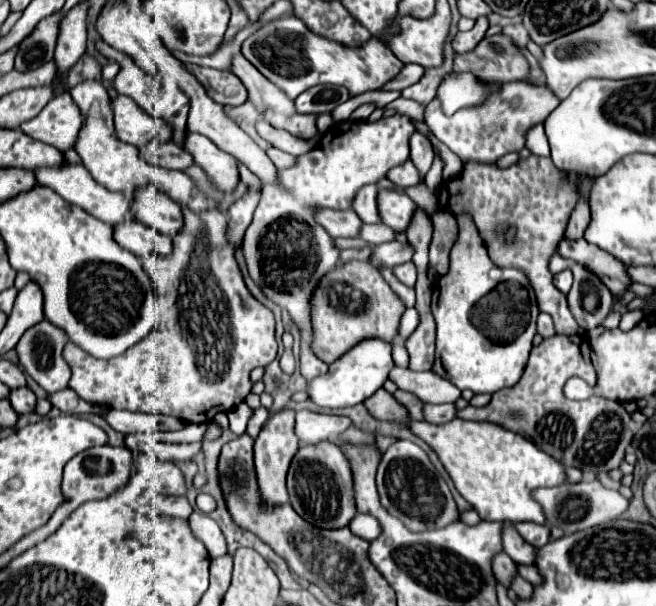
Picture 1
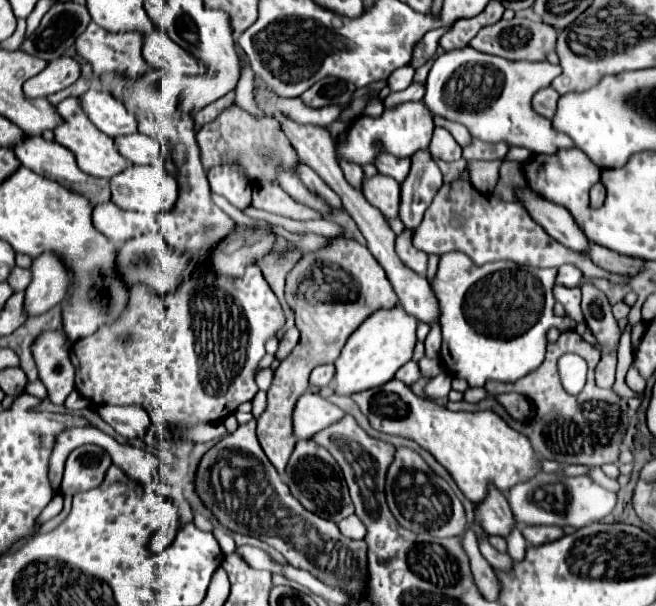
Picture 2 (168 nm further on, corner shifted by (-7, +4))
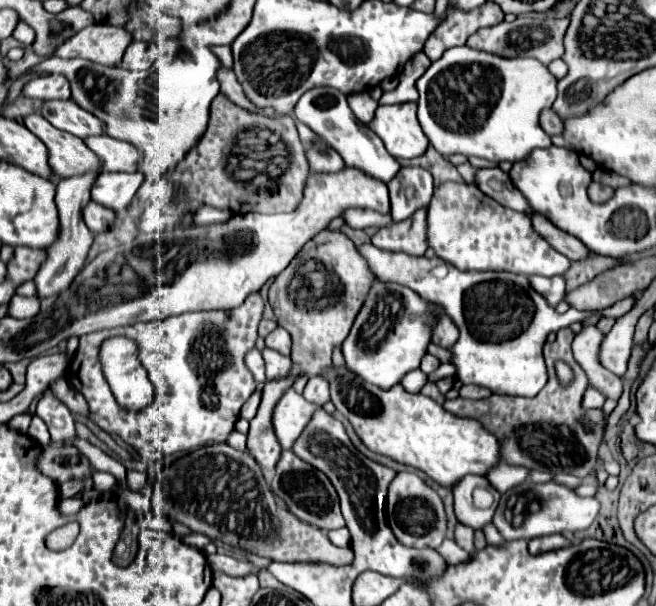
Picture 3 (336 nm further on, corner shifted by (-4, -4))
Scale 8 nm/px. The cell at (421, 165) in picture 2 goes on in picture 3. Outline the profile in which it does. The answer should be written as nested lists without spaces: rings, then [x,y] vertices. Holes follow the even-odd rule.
[[[406,166],[392,182],[388,182],[388,190],[392,204],[392,222],[402,222],[410,218],[416,210],[426,208],[432,200],[432,174],[424,168]]]

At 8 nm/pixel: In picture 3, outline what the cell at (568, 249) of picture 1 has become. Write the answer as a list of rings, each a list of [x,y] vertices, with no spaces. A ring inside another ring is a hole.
[[[482,168],[476,174],[476,186],[488,194],[490,198],[494,198],[496,202],[500,202],[502,206],[522,212],[522,214],[536,214],[532,210],[532,206],[528,206],[528,200],[520,194],[520,190],[516,190],[514,182],[510,180],[510,176],[506,172],[502,172],[500,168]]]

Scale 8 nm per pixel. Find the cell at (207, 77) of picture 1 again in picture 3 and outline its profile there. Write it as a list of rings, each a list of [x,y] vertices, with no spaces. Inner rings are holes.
[[[132,42],[122,58],[120,68],[148,70],[158,58],[158,46],[154,42]]]

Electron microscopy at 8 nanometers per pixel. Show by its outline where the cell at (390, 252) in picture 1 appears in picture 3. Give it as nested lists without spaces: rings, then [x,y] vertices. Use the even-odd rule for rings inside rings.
[[[444,182],[434,190],[432,202],[428,206],[428,246],[442,260],[454,264],[458,270],[504,270],[514,274],[540,274],[540,276],[560,276],[564,274],[572,262],[564,258],[564,254],[556,252],[532,226],[532,220],[526,214],[510,212],[500,206],[494,198],[488,198],[480,192],[478,186],[466,182]]]

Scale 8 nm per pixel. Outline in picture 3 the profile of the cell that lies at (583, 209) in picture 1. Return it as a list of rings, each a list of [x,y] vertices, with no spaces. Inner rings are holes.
[[[592,182],[592,184],[588,186],[588,196],[590,196],[590,200],[596,202],[596,204],[602,204],[602,202],[610,200],[612,194],[614,194],[614,190],[612,190],[610,186],[602,186],[602,184],[598,184],[598,182]]]

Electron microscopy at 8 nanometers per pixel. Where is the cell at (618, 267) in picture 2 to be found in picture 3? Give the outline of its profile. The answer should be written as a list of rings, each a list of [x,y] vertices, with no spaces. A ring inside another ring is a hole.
[[[542,214],[532,216],[532,224],[538,230],[538,234],[542,234],[552,248],[556,248],[560,254],[568,256],[572,262],[580,262],[580,260],[588,260],[592,256],[592,252],[574,236],[558,230],[556,226],[552,226],[552,222],[548,222]]]

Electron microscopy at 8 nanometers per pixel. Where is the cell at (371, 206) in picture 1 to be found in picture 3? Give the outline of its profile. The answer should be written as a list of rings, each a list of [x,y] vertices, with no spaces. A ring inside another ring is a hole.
[[[328,144],[308,146],[306,156],[308,156],[308,162],[310,162],[310,170],[312,170],[312,172],[334,174],[334,172],[344,170],[344,160],[342,160],[340,154],[336,154],[336,150],[332,150]]]

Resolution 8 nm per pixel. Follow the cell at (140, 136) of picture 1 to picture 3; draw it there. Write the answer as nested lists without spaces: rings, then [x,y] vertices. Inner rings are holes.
[[[70,98],[44,102],[40,114],[46,120],[50,120],[56,128],[80,138],[104,134],[104,126],[102,126],[104,122],[100,122],[100,118],[96,118],[94,114],[88,114],[84,108],[76,106],[76,102],[72,102]]]

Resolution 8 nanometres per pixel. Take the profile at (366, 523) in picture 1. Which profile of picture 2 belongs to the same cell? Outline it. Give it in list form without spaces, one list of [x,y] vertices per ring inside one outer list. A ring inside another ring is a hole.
[[[355,514],[349,516],[347,520],[341,520],[337,526],[339,526],[339,532],[347,538],[353,538],[353,540],[365,538],[365,526],[363,526],[363,522],[359,522],[359,518]]]

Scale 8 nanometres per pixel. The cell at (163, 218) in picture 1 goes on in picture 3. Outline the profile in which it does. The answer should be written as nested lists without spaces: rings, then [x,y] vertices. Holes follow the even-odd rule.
[[[106,172],[100,174],[92,186],[92,200],[108,206],[114,212],[124,212],[136,198],[138,188],[144,182],[144,174],[134,172]]]

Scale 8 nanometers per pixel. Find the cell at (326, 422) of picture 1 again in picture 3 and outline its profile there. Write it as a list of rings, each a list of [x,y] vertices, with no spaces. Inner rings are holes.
[[[292,388],[286,390],[282,400],[276,404],[272,416],[276,438],[280,440],[282,448],[288,450],[296,442],[296,438],[304,432],[304,426],[308,426],[316,410],[318,406],[308,402],[304,396],[296,394]]]

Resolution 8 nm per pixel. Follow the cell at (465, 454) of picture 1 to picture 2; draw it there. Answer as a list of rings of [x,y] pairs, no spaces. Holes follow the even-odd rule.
[[[397,378],[379,388],[357,392],[351,398],[367,416],[373,430],[409,438],[431,452],[471,502],[481,502],[485,498],[489,482],[501,492],[507,492],[511,486],[535,476],[539,470],[537,454],[531,450],[527,438],[509,428],[495,412],[451,412],[435,400],[415,396],[413,390]]]

